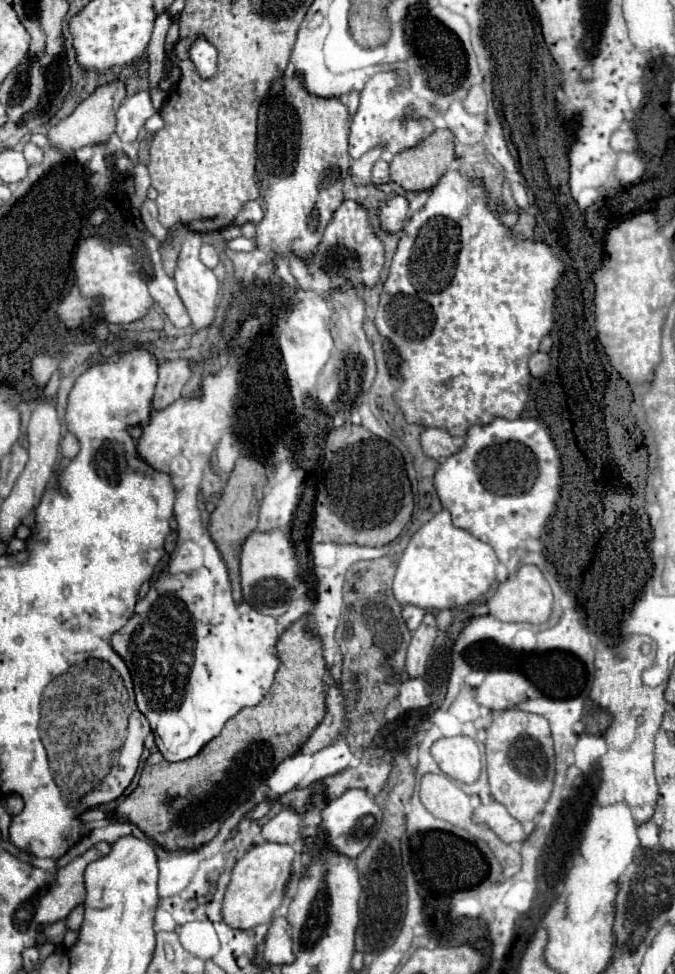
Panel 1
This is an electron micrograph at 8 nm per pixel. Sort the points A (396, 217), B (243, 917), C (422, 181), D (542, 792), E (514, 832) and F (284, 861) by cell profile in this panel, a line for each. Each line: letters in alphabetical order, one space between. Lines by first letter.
A
B F
C
D
E

